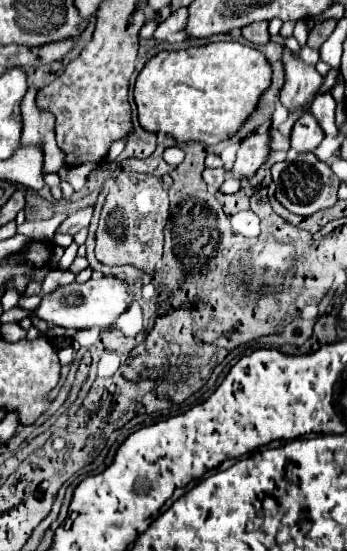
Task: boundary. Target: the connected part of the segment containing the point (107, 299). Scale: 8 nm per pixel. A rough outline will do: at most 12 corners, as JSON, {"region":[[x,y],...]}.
{"region":[[116,277],[70,283],[32,315],[64,329],[108,329],[128,309]]}

